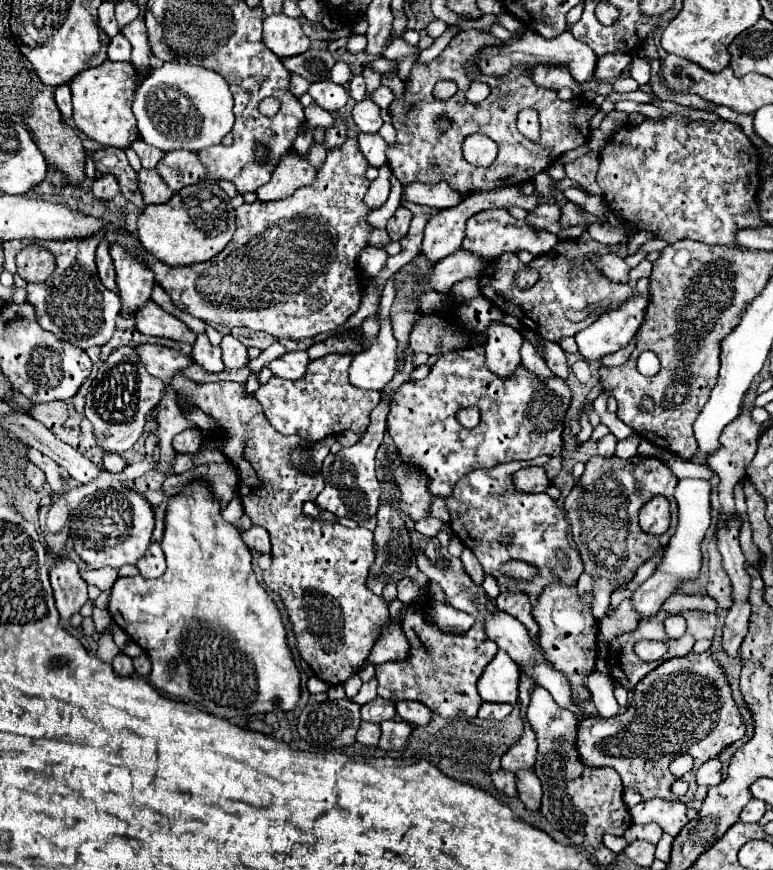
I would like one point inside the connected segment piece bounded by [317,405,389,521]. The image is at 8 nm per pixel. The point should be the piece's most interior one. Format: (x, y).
(351, 490)

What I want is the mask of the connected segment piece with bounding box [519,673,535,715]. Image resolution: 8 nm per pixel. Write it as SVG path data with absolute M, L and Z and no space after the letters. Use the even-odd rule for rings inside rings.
M521 673L521 681L519 681L519 701L521 701L521 713L525 715L527 705L529 705L529 691L535 687L535 681L531 677L527 677L525 673Z

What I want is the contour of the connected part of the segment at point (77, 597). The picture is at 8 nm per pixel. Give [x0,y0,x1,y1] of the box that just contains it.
[49,561,89,621]

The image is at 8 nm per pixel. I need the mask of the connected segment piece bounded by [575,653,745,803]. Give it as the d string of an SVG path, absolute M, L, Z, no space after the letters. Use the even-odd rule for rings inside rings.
M687 653L679 659L669 659L645 675L633 691L631 705L615 719L585 717L577 725L577 753L585 767L613 767L623 787L641 793L643 801L661 797L667 801L679 799L683 803L693 801L697 791L695 773L707 759L717 757L727 745L745 735L743 719L731 699L731 689L723 669L711 657L711 653ZM689 753L695 763L683 777L689 783L689 791L677 797L671 785L677 777L671 775L669 763Z

